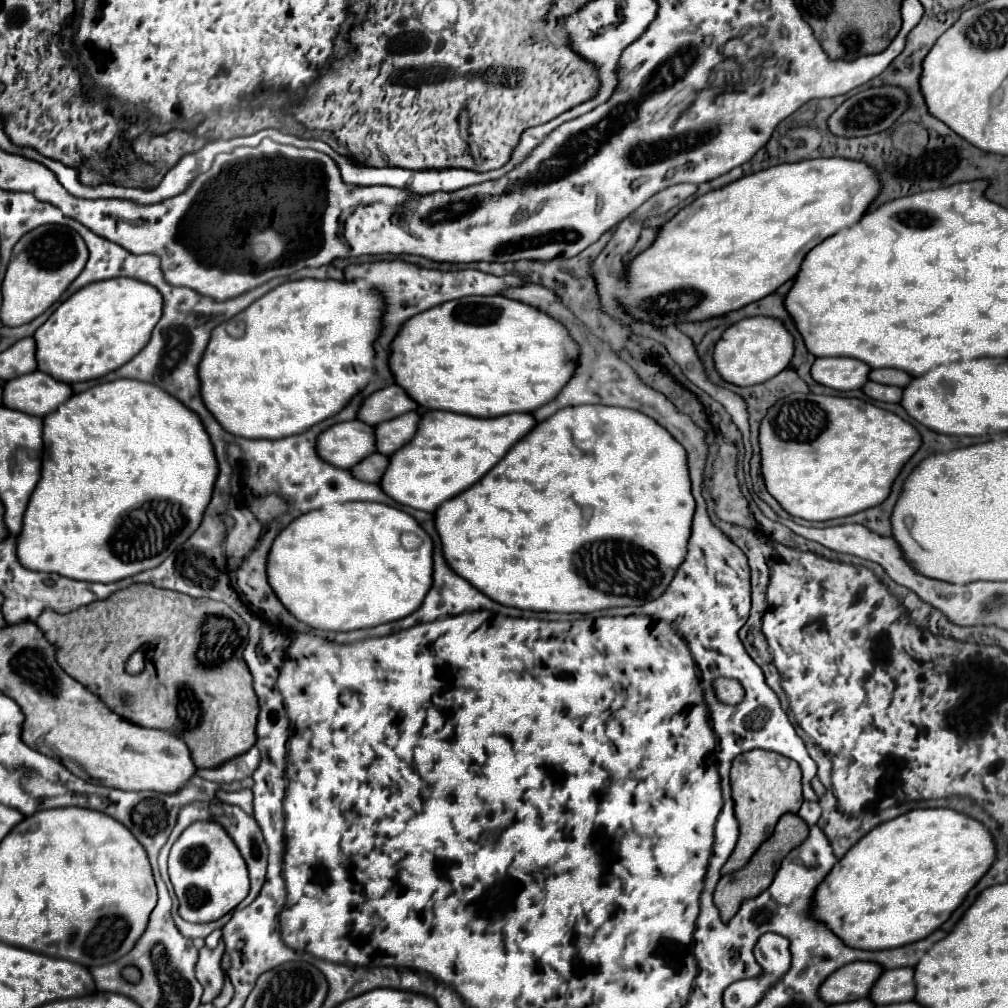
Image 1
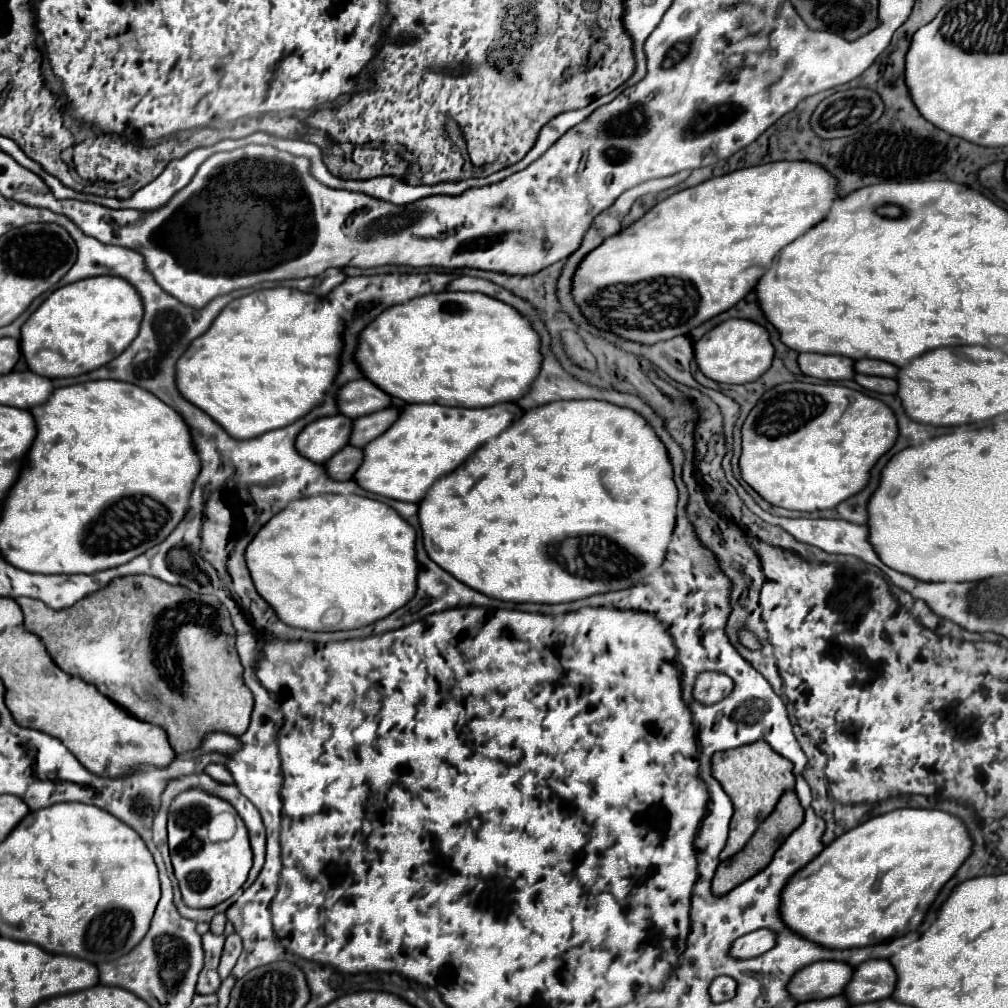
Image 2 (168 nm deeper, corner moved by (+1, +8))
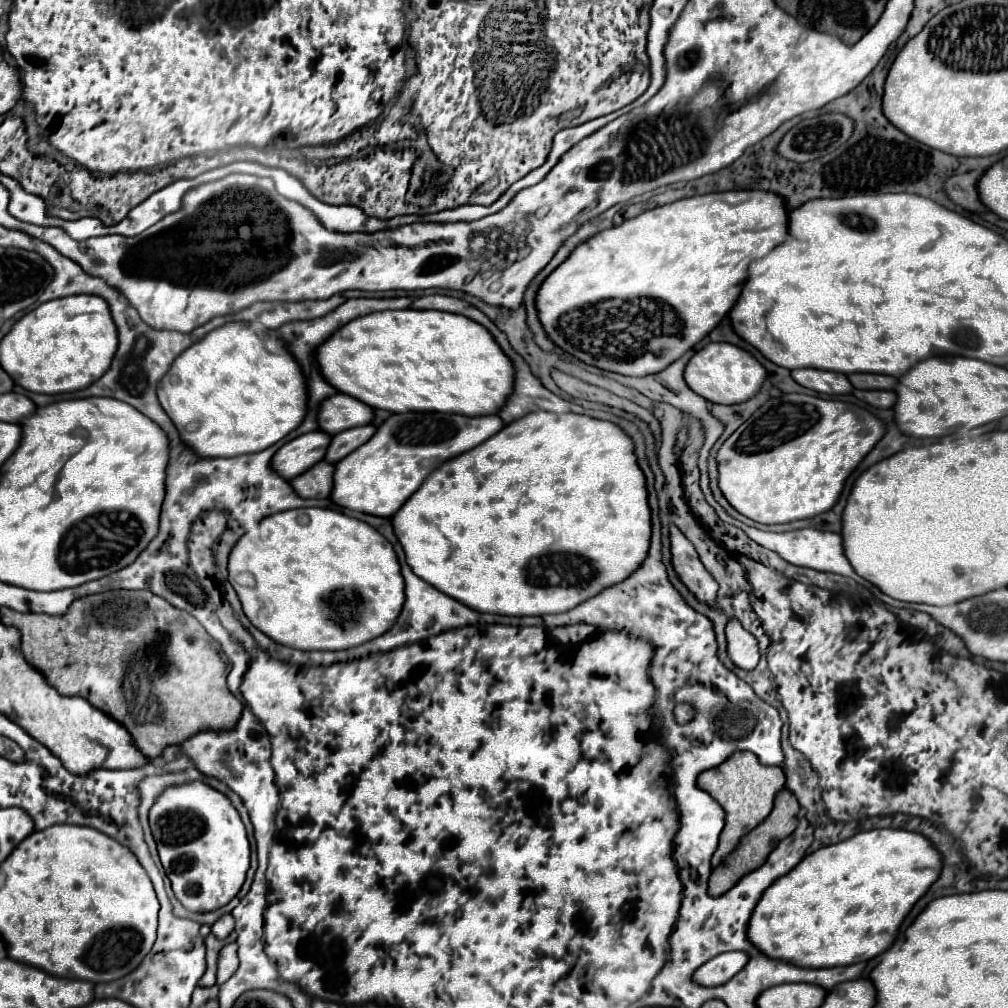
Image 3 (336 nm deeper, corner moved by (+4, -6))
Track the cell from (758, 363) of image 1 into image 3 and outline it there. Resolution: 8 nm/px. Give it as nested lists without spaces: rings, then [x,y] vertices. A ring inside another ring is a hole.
[[[710,342],[690,358],[684,370],[684,380],[696,394],[710,402],[740,404],[758,394],[762,382],[766,380],[766,368],[754,358],[752,352],[740,346],[728,342]]]

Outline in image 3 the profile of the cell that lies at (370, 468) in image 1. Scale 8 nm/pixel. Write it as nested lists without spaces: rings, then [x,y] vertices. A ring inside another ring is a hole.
[[[322,460],[318,466],[312,466],[310,472],[290,480],[290,484],[298,494],[302,494],[302,498],[330,498],[334,488],[334,470],[334,464]]]

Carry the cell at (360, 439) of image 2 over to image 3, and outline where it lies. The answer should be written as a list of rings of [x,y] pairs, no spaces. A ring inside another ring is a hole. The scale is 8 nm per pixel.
[[[368,424],[368,426],[350,428],[350,430],[344,430],[336,436],[332,436],[330,450],[326,452],[326,460],[334,462],[334,464],[340,462],[342,458],[346,458],[354,450],[358,450],[362,444],[366,444],[374,436],[374,432],[376,432],[376,428],[372,424]]]

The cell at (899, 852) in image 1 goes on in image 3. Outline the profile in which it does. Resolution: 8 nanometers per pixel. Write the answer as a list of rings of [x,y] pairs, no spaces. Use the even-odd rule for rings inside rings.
[[[882,828],[882,830],[858,832],[844,842],[838,842],[838,844],[832,844],[832,846],[826,846],[826,848],[820,848],[820,850],[808,854],[800,862],[800,866],[796,866],[790,874],[786,874],[778,882],[774,882],[762,894],[758,906],[754,908],[754,914],[752,914],[750,924],[748,924],[748,938],[750,938],[750,942],[754,942],[756,948],[760,948],[770,958],[780,958],[780,960],[786,960],[786,962],[802,966],[802,968],[834,968],[834,966],[850,966],[856,962],[868,962],[874,956],[886,952],[894,944],[904,918],[910,914],[914,904],[930,890],[930,886],[940,878],[940,872],[942,872],[942,852],[924,834],[908,832],[908,830],[900,830],[900,828]]]

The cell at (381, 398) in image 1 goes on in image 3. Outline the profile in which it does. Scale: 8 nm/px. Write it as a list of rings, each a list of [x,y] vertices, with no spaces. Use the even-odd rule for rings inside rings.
[[[334,394],[326,398],[320,406],[318,424],[320,428],[354,428],[370,424],[374,418],[374,410],[360,400],[346,396],[346,394]]]

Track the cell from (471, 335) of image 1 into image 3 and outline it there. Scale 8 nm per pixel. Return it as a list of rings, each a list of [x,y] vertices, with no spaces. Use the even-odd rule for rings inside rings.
[[[412,308],[384,310],[378,314],[368,314],[366,318],[356,318],[354,322],[348,322],[342,332],[334,334],[334,338],[330,338],[330,342],[326,342],[326,346],[322,346],[322,350],[318,350],[318,364],[320,364],[322,376],[330,384],[334,384],[334,388],[338,392],[354,396],[372,408],[380,408],[380,410],[388,410],[388,412],[446,412],[446,414],[462,414],[462,416],[498,414],[498,410],[506,404],[506,400],[514,392],[514,382],[516,382],[516,370],[514,370],[512,360],[502,352],[502,348],[498,346],[494,336],[488,332],[488,328],[484,328],[476,320],[466,318],[462,314],[440,312],[440,310],[412,310]]]

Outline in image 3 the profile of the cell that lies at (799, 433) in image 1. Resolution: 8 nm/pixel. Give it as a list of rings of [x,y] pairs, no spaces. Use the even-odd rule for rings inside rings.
[[[782,394],[760,406],[718,450],[720,490],[746,518],[784,524],[834,508],[848,476],[884,436],[884,424],[868,410],[808,394]]]

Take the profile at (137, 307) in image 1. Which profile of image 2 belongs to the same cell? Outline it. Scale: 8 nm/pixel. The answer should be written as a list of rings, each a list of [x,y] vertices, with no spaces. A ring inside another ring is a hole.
[[[117,276],[77,280],[51,292],[21,326],[21,354],[31,372],[45,378],[87,374],[117,358],[137,336],[143,304],[135,288]]]

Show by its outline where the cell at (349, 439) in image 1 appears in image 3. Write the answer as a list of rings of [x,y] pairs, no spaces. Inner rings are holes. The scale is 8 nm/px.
[[[322,430],[302,434],[286,442],[272,458],[272,468],[286,480],[296,478],[310,470],[314,464],[324,460],[332,436]]]

